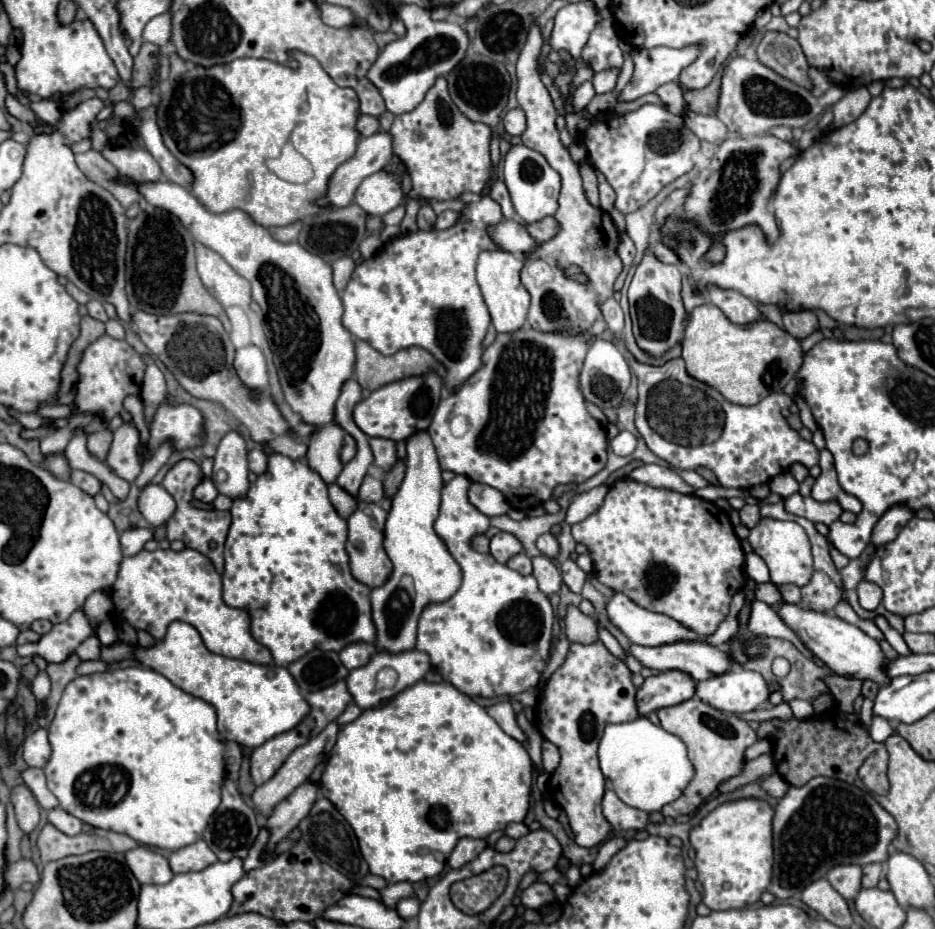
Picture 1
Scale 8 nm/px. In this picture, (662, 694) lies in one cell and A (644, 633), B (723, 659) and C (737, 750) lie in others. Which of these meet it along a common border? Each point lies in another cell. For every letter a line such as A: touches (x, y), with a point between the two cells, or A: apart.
A: apart
B: touches (679, 670)
C: touches (674, 704)

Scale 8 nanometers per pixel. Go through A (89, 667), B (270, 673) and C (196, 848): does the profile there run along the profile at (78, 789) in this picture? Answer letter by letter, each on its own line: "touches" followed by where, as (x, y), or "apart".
A: touches (95, 672)
B: touches (189, 694)
C: touches (185, 846)

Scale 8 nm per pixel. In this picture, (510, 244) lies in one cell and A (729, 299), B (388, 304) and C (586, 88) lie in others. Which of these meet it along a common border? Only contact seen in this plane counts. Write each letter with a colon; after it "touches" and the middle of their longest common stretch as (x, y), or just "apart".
A: apart
B: touches (491, 236)
C: apart

